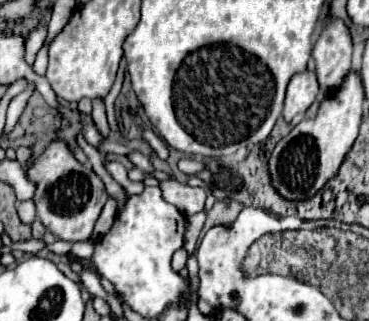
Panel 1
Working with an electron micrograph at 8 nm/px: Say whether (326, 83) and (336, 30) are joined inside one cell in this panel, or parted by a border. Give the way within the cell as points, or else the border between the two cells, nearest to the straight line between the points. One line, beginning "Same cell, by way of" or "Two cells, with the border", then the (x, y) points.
Same cell, by way of (323, 79)

